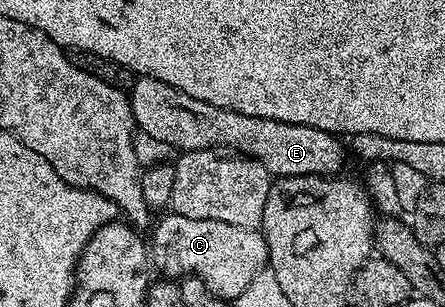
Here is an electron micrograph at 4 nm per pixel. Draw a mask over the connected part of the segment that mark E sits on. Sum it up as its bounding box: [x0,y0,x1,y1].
[129,77,343,176]

